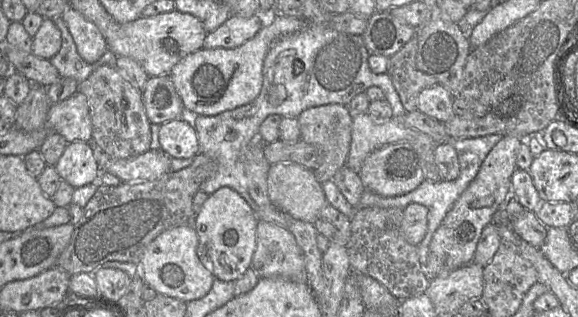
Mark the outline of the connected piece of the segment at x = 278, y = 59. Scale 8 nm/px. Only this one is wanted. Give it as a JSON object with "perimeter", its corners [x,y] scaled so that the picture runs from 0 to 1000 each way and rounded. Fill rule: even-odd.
{"perimeter":[[[535,79],[529,95],[478,126],[457,186],[455,265],[436,322],[370,366],[330,366],[343,429],[344,483],[375,514],[374,546],[346,584],[346,599],[365,615],[382,590],[398,590],[424,628],[439,669],[445,662],[427,596],[422,483],[426,464],[446,435],[448,401],[465,363],[514,372],[538,338],[566,328],[600,334],[616,300],[651,271],[664,290],[666,315],[678,341],[680,375],[696,375],[702,350],[675,240],[645,230],[637,202],[638,174],[626,110],[592,104],[571,79]]]}

